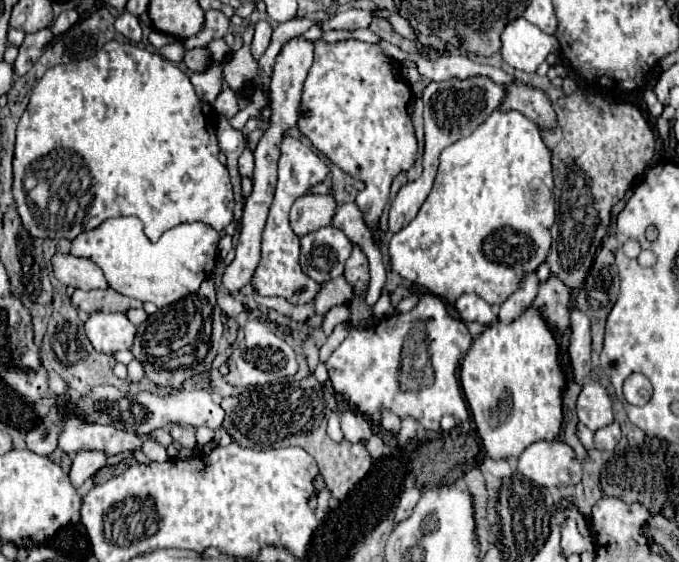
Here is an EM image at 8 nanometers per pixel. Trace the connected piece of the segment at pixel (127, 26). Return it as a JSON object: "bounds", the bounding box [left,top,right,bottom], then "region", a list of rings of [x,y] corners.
{"bounds":[115,11,141,43],"region":[[[123,11],[121,15],[117,15],[115,29],[117,29],[117,33],[125,35],[129,41],[135,41],[135,43],[141,41],[141,25],[139,25],[139,19],[135,15],[131,15],[129,11]]]}

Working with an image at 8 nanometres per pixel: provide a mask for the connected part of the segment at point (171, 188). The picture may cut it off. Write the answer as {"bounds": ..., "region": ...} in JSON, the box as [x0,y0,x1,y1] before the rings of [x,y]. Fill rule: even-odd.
{"bounds":[13,41,235,243],"region":[[[109,41],[91,59],[71,61],[67,65],[55,65],[41,77],[41,81],[33,89],[29,105],[27,105],[25,113],[21,115],[21,121],[17,125],[17,143],[15,143],[17,171],[15,171],[15,159],[13,159],[13,195],[15,195],[15,201],[17,201],[21,221],[33,237],[41,237],[41,239],[61,239],[61,237],[75,239],[81,231],[93,229],[109,217],[123,217],[123,215],[139,217],[145,225],[145,235],[153,243],[167,229],[171,229],[175,225],[181,225],[181,223],[201,221],[205,225],[211,225],[217,231],[223,231],[233,221],[235,201],[233,201],[233,189],[231,189],[229,173],[227,173],[225,165],[219,161],[219,145],[217,145],[217,139],[215,139],[215,129],[217,129],[217,113],[209,103],[197,99],[195,89],[189,83],[189,77],[177,65],[171,65],[171,61],[167,61],[165,57],[161,57],[157,53],[151,53],[143,47],[137,47],[137,45],[131,45],[131,43]],[[29,175],[41,175],[37,179],[37,189],[33,191],[35,199],[31,197],[31,193],[23,185],[23,181]]]}

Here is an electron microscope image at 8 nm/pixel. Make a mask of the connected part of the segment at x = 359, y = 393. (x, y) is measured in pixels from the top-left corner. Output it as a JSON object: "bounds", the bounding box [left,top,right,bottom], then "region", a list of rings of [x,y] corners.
{"bounds":[325,293,473,431],"region":[[[425,293],[419,295],[419,303],[407,313],[397,313],[393,317],[381,319],[381,323],[377,323],[375,327],[351,329],[345,341],[331,353],[325,365],[329,369],[329,379],[335,391],[339,391],[359,411],[367,413],[373,421],[381,421],[379,407],[385,405],[399,417],[413,417],[425,429],[437,431],[443,415],[453,415],[459,421],[469,417],[457,381],[457,367],[459,367],[459,359],[471,347],[471,341],[473,339],[467,327],[459,319],[453,319],[447,313],[445,301],[433,293]]]}

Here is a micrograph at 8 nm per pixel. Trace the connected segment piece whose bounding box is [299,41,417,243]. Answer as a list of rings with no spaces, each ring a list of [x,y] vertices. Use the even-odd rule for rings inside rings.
[[[317,41],[315,43],[315,61],[309,69],[309,75],[305,79],[305,87],[303,87],[303,99],[301,99],[301,109],[303,109],[303,115],[299,119],[299,131],[309,137],[309,141],[327,157],[331,159],[335,165],[339,165],[345,173],[351,173],[353,177],[361,179],[365,183],[365,189],[357,195],[355,203],[357,207],[361,209],[361,213],[365,213],[365,221],[369,221],[369,229],[373,229],[373,239],[379,243],[381,239],[381,225],[379,225],[379,219],[381,219],[381,213],[383,213],[383,207],[385,203],[389,201],[389,187],[391,187],[391,181],[401,173],[401,171],[407,171],[413,161],[415,161],[415,155],[417,155],[417,139],[415,139],[415,129],[413,129],[413,123],[411,123],[411,111],[413,111],[413,93],[411,93],[411,87],[397,75],[397,65],[381,53],[381,49],[377,45],[369,45],[369,43],[361,43],[361,41],[341,41],[341,43],[323,43],[323,41]]]

